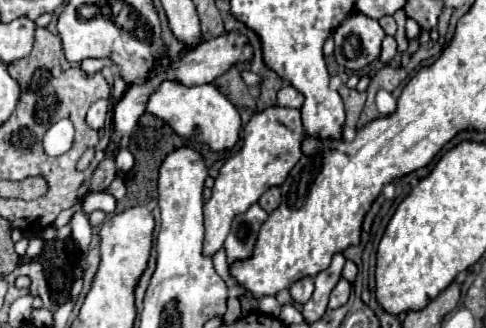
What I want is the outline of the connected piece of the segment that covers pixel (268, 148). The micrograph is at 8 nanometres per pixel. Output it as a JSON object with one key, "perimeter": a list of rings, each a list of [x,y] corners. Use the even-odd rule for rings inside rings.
{"perimeter":[[[270,106],[262,112],[254,112],[250,122],[244,128],[244,142],[242,148],[226,160],[220,168],[216,184],[212,188],[212,198],[204,204],[204,254],[212,256],[216,250],[222,248],[224,238],[230,230],[230,224],[236,214],[242,214],[250,208],[250,204],[258,202],[258,198],[272,186],[280,186],[290,170],[300,160],[300,146],[306,136],[302,126],[302,114],[294,108],[284,106]]]}

